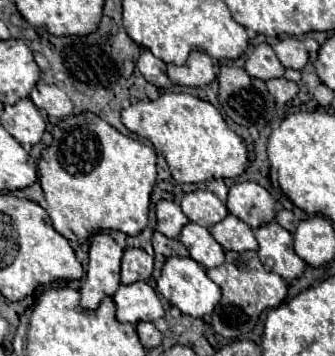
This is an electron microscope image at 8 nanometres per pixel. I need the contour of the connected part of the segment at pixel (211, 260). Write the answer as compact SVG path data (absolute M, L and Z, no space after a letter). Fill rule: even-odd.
M188 223L180 233L180 241L188 247L190 257L202 267L210 269L224 263L224 249L216 243L216 239L210 235L206 227Z

